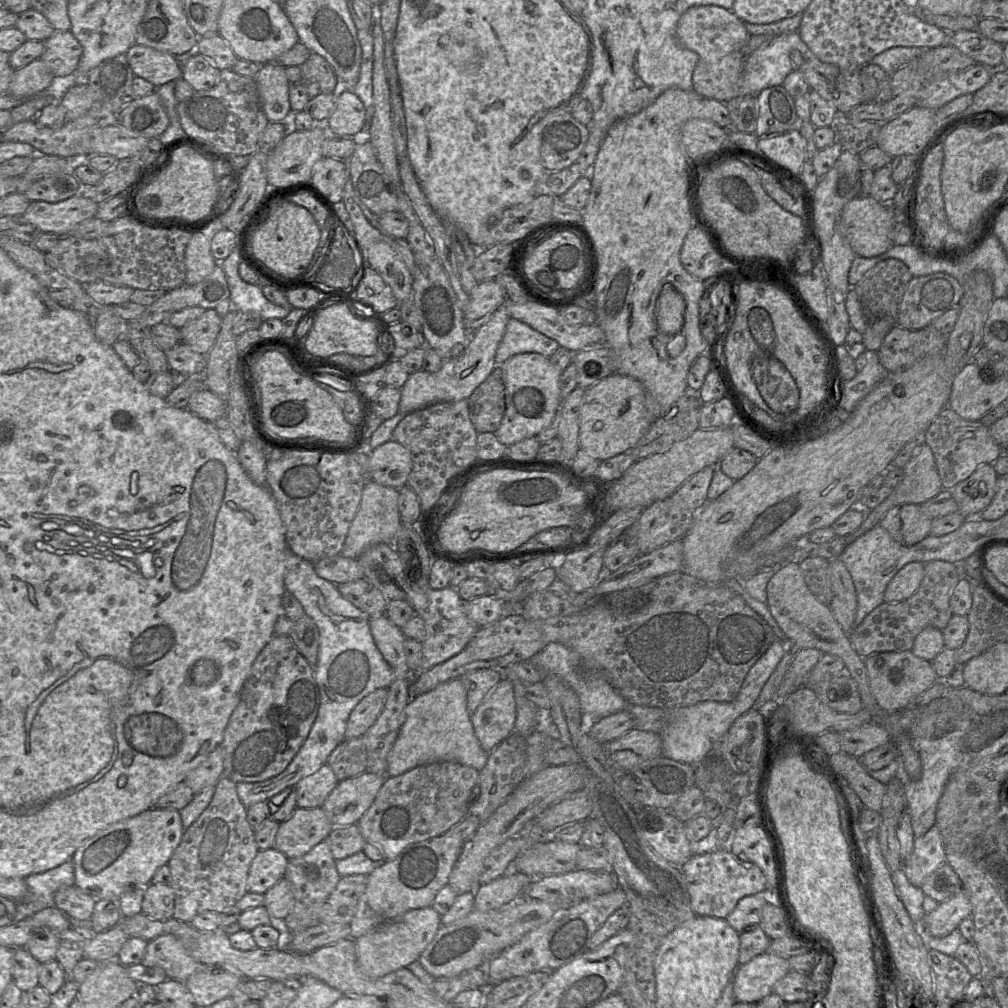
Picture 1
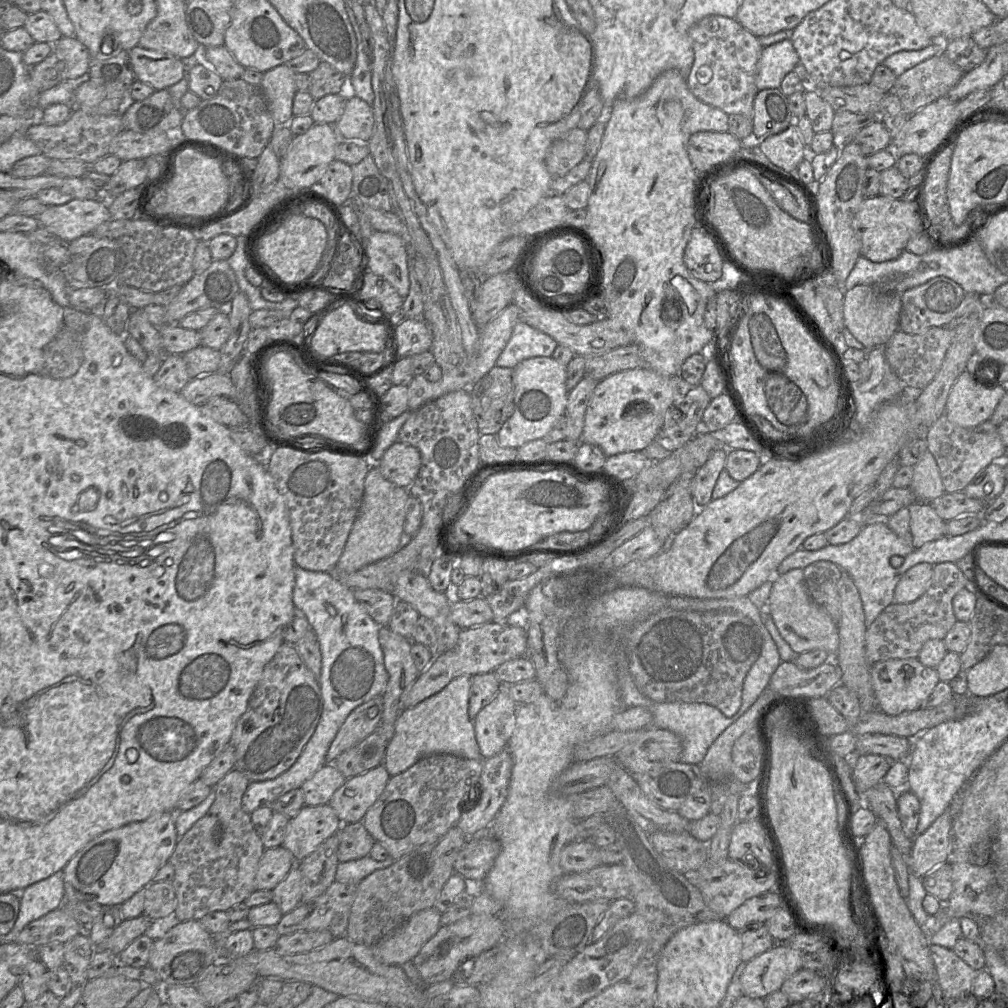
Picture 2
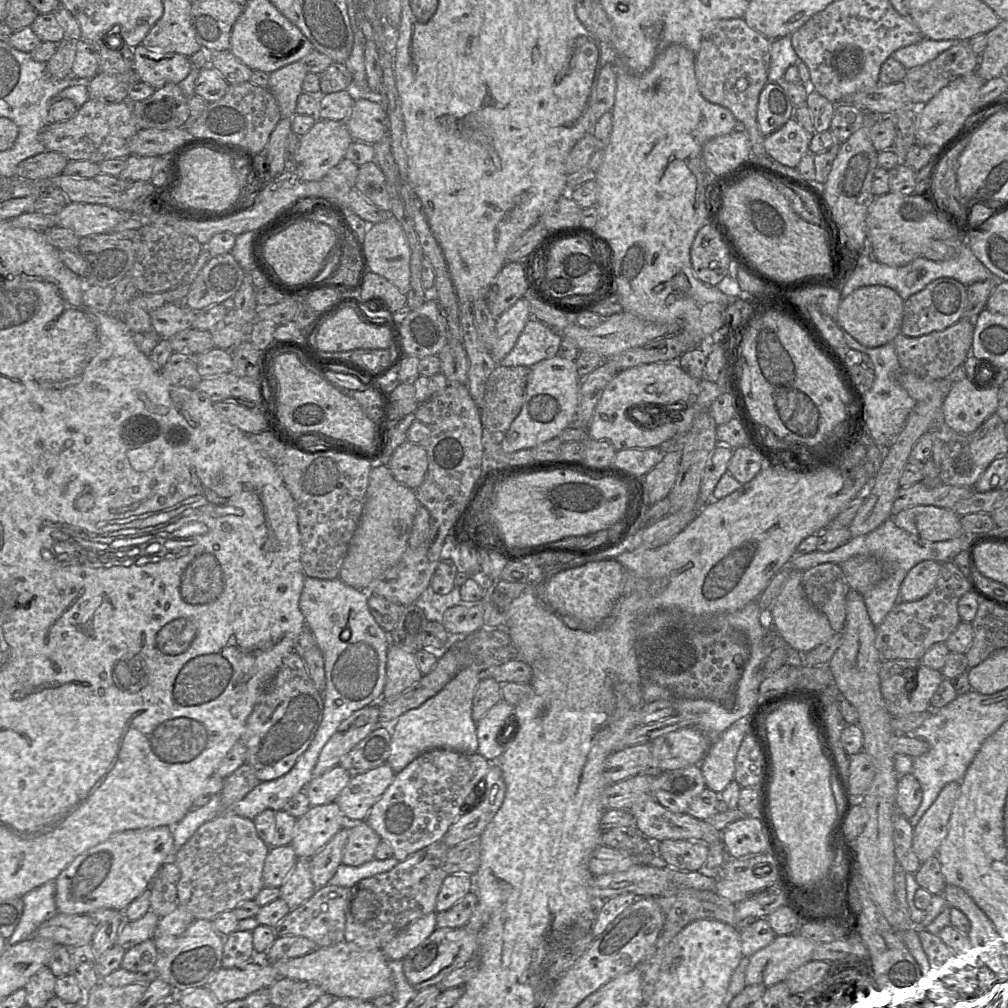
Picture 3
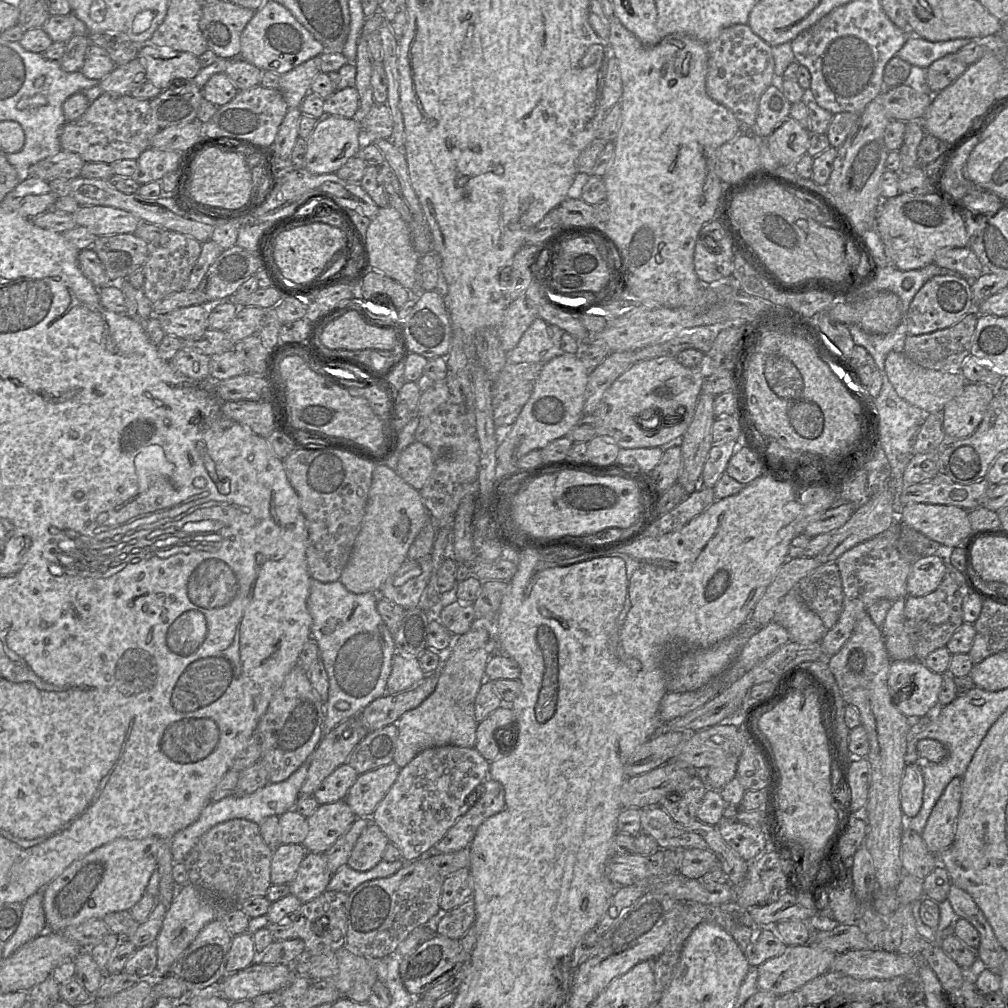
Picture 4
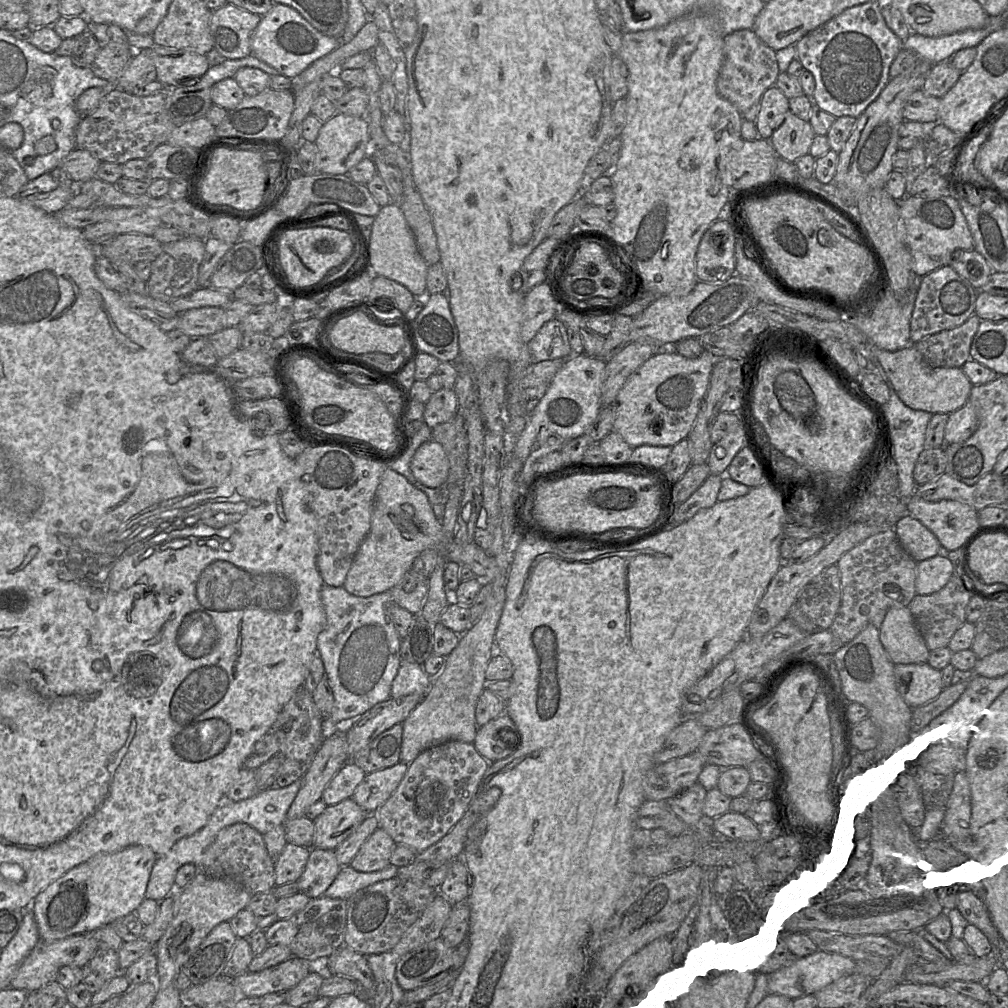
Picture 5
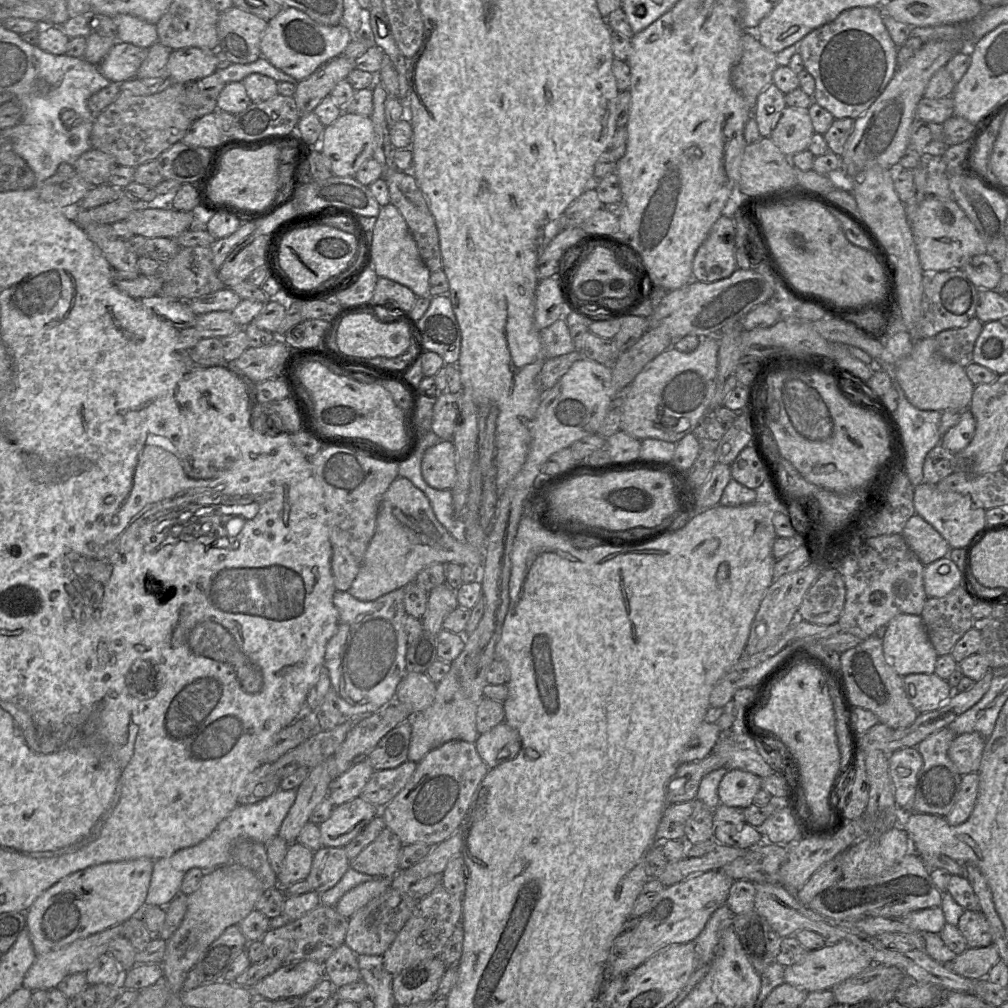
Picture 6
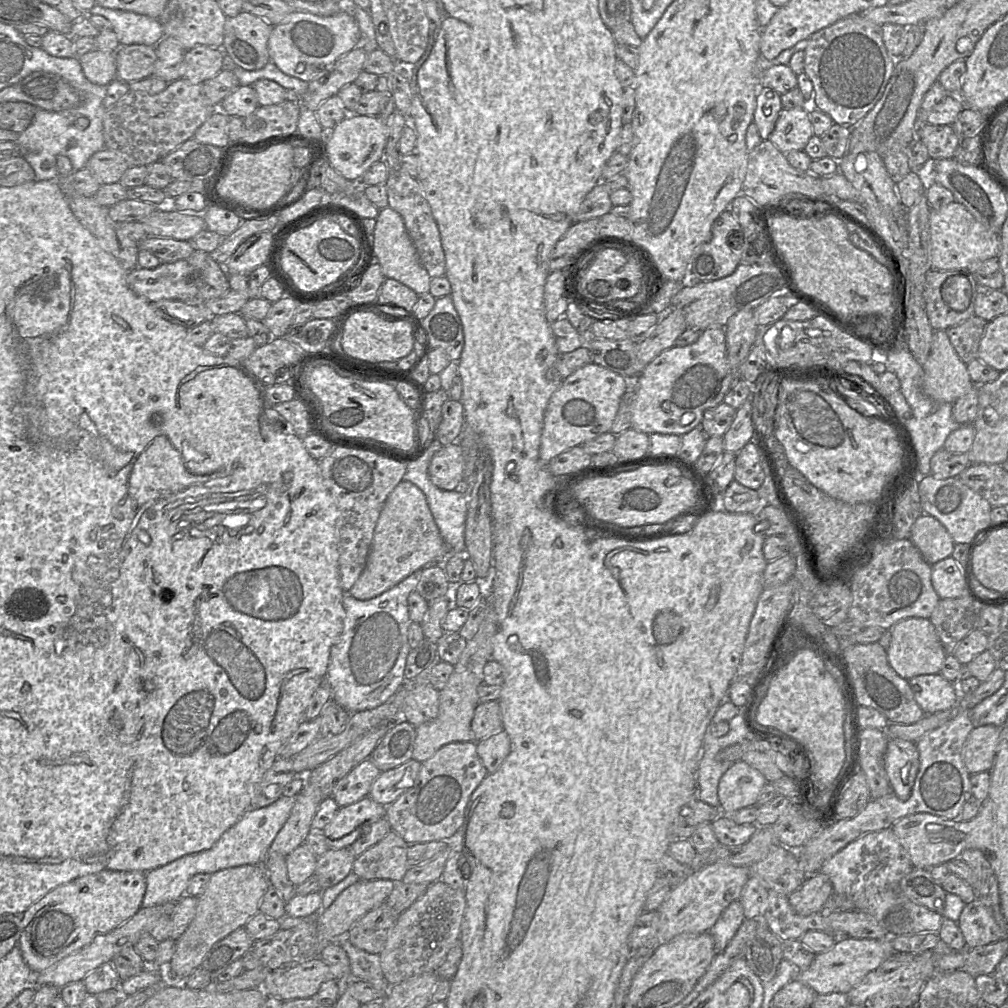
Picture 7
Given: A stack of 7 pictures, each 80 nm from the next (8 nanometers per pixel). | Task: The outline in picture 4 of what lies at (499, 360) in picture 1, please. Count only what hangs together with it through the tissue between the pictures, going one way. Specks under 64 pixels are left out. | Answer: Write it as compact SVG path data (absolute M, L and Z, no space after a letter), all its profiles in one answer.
M538 317L524 332L516 347L507 352L507 363L547 363L563 354L563 333L558 326Z

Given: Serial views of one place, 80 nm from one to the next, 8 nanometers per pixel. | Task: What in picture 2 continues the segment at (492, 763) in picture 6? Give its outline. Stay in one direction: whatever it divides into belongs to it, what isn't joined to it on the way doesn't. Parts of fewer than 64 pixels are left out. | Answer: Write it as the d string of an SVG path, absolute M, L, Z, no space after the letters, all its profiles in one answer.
M508 684L473 719L475 736L483 759L507 747L515 729L517 703L508 693Z

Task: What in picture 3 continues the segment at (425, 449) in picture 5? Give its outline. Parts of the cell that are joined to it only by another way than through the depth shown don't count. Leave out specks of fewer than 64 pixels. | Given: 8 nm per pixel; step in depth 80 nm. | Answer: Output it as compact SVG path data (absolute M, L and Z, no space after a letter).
M406 441L394 450L387 466L398 482L416 490L423 483L428 469L427 452L423 446Z

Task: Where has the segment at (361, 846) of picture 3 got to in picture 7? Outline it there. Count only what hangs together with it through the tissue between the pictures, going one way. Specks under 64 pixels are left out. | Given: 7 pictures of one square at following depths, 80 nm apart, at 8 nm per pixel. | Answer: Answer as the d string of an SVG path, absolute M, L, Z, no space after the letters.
M391 830L381 841L356 857L353 872L360 880L400 881L409 870L409 844Z

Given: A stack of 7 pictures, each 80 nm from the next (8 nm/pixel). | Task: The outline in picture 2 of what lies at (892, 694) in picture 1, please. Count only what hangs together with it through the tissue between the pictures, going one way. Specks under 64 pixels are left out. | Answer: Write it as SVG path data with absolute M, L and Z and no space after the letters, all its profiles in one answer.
M918 658L889 659L871 664L871 682L876 699L876 708L890 716L897 716L923 707L924 701L930 696L940 681L937 670L924 666Z

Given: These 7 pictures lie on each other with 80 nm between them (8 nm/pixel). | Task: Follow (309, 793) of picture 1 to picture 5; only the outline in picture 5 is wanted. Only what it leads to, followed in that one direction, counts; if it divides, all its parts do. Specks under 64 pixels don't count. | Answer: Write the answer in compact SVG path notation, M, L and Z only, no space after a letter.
M348 761L328 783L321 799L329 806L351 798L365 776L360 767Z

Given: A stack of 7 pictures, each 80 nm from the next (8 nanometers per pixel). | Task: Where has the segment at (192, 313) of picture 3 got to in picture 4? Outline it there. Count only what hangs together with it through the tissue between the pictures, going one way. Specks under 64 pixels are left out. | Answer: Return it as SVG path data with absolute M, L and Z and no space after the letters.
M211 303L183 307L157 316L165 334L180 339L201 334L208 328Z

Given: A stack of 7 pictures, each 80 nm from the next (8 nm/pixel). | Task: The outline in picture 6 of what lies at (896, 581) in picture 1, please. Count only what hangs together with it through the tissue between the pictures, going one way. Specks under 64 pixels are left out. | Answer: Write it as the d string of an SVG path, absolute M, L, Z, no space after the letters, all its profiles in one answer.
M941 558L924 568L924 590L927 597L946 596L960 585L960 570L949 558Z

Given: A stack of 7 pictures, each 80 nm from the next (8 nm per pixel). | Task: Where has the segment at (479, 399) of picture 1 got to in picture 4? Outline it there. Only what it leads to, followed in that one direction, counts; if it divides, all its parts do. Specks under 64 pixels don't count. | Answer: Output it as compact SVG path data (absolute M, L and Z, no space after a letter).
M506 363L491 387L493 420L496 427L512 425L533 391L545 363Z

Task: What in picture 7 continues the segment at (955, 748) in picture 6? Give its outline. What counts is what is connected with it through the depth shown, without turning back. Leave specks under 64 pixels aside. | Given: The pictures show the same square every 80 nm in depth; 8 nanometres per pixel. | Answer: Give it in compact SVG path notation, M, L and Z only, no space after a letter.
M984 725L974 728L962 749L965 766L970 774L990 771L997 751L1001 727Z

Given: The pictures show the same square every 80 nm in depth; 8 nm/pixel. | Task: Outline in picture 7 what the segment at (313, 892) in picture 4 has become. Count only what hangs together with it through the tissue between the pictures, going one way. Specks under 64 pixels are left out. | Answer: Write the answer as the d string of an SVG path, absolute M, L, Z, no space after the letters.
M349 847L330 848L317 859L314 875L323 889L336 885L353 870L356 856Z

